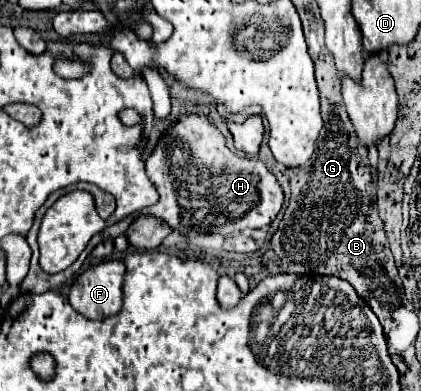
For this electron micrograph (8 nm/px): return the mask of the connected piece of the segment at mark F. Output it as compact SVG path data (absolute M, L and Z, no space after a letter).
M105 260L79 274L69 290L71 306L89 320L103 320L121 310L125 264Z

